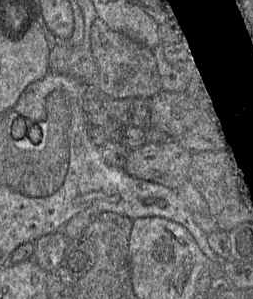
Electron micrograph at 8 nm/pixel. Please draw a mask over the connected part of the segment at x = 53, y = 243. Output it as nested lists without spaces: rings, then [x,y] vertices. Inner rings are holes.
[[[63,231],[42,236],[35,241],[33,259],[45,271],[52,273],[61,265],[69,239]]]

